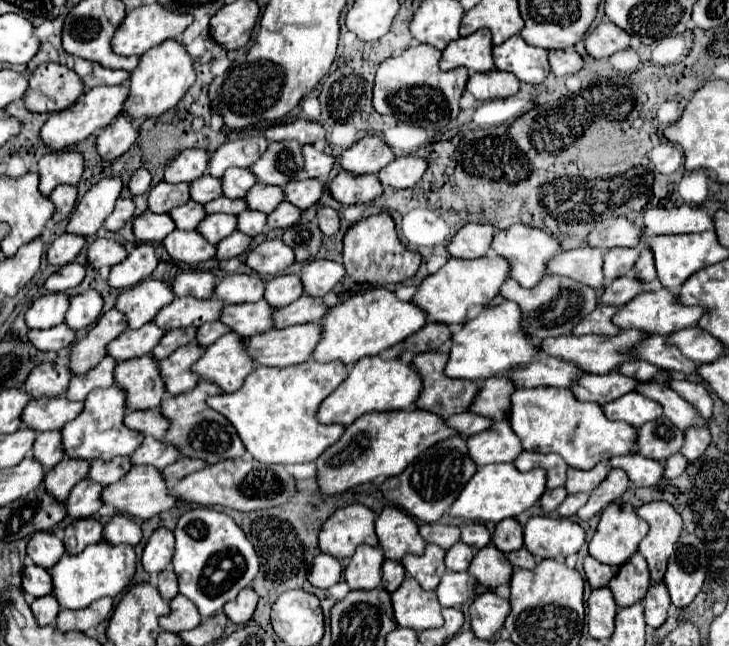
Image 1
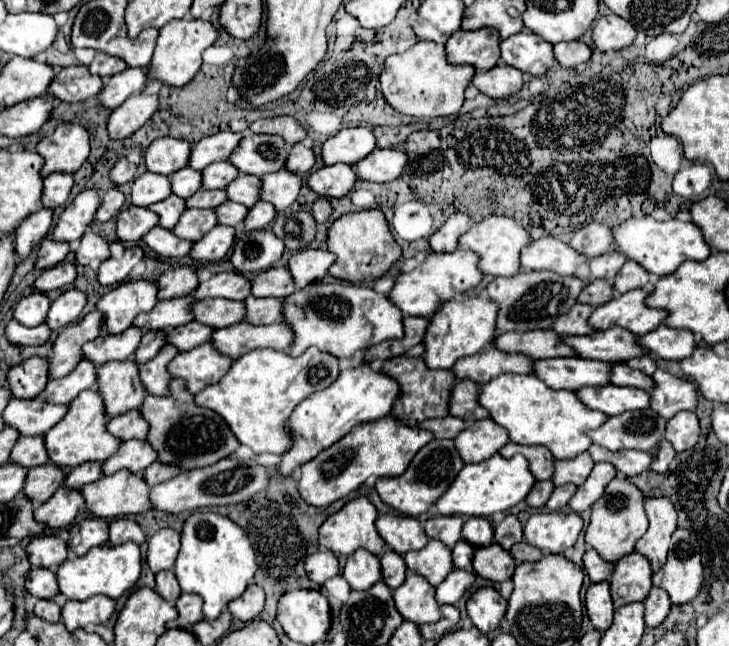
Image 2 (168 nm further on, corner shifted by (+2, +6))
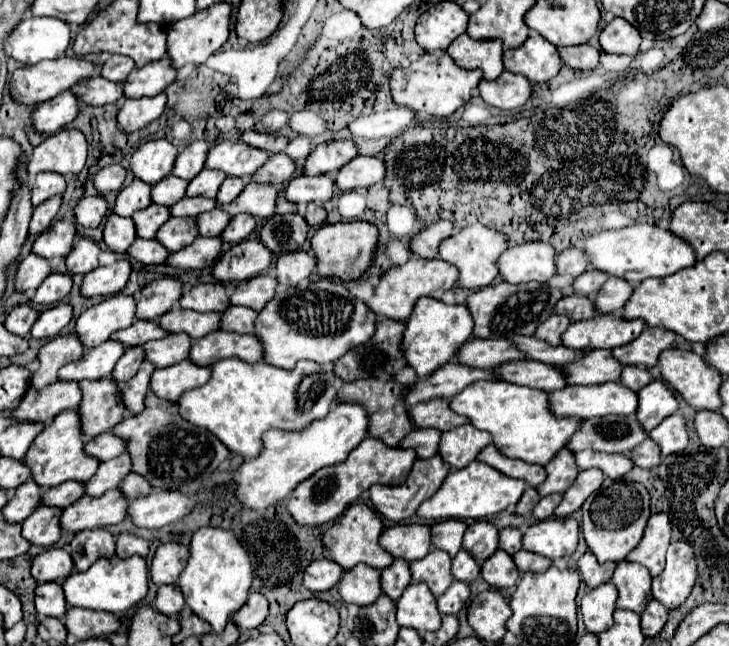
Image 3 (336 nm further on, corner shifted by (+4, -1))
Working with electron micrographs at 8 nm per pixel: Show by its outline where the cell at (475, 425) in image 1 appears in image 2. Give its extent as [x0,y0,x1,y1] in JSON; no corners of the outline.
[418,417,466,439]

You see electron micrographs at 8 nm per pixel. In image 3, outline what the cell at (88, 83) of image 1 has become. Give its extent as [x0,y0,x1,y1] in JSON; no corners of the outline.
[102,54,134,82]

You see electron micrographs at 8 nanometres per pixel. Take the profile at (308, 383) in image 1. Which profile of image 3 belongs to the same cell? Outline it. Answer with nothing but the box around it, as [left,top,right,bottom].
[180,358,338,458]

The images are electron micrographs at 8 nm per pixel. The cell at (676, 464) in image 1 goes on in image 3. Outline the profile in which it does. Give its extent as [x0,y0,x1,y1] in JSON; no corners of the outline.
[630,438,662,470]

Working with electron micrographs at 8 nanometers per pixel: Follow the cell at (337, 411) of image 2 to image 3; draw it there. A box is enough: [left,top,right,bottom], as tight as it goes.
[234,402,368,510]

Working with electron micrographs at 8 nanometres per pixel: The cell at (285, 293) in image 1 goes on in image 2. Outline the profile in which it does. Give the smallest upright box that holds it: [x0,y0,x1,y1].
[252,267,294,297]

